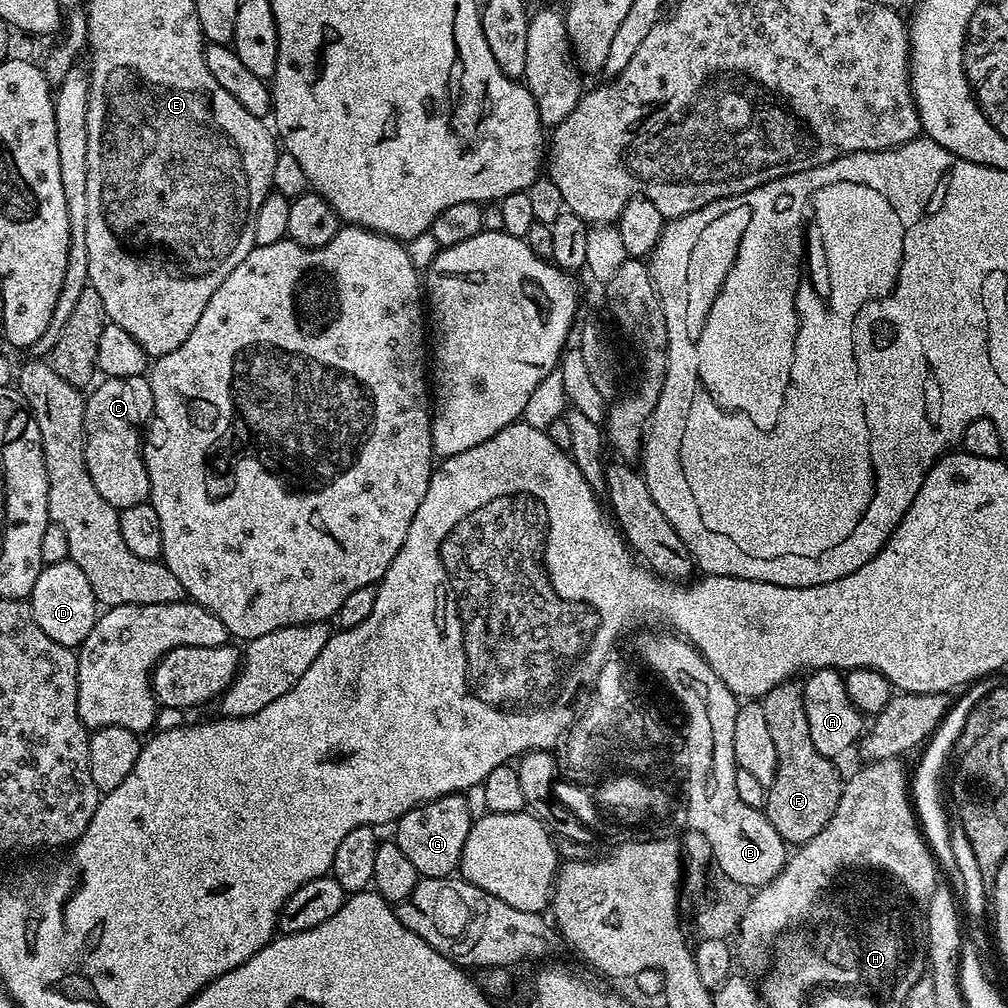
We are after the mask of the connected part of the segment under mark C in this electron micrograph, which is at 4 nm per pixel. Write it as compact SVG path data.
M147 375L101 379L84 402L84 457L90 482L110 506L123 510L145 503L150 496L150 478L144 465L142 429L152 418L154 394Z

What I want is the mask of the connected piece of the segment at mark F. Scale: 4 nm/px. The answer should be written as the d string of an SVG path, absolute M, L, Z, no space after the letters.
M800 682L780 684L762 697L762 711L770 729L770 738L778 754L774 782L762 809L778 830L778 834L792 846L799 846L814 838L830 822L838 806L842 775L829 757L818 754L814 738L810 738L810 722L806 722L804 685Z

